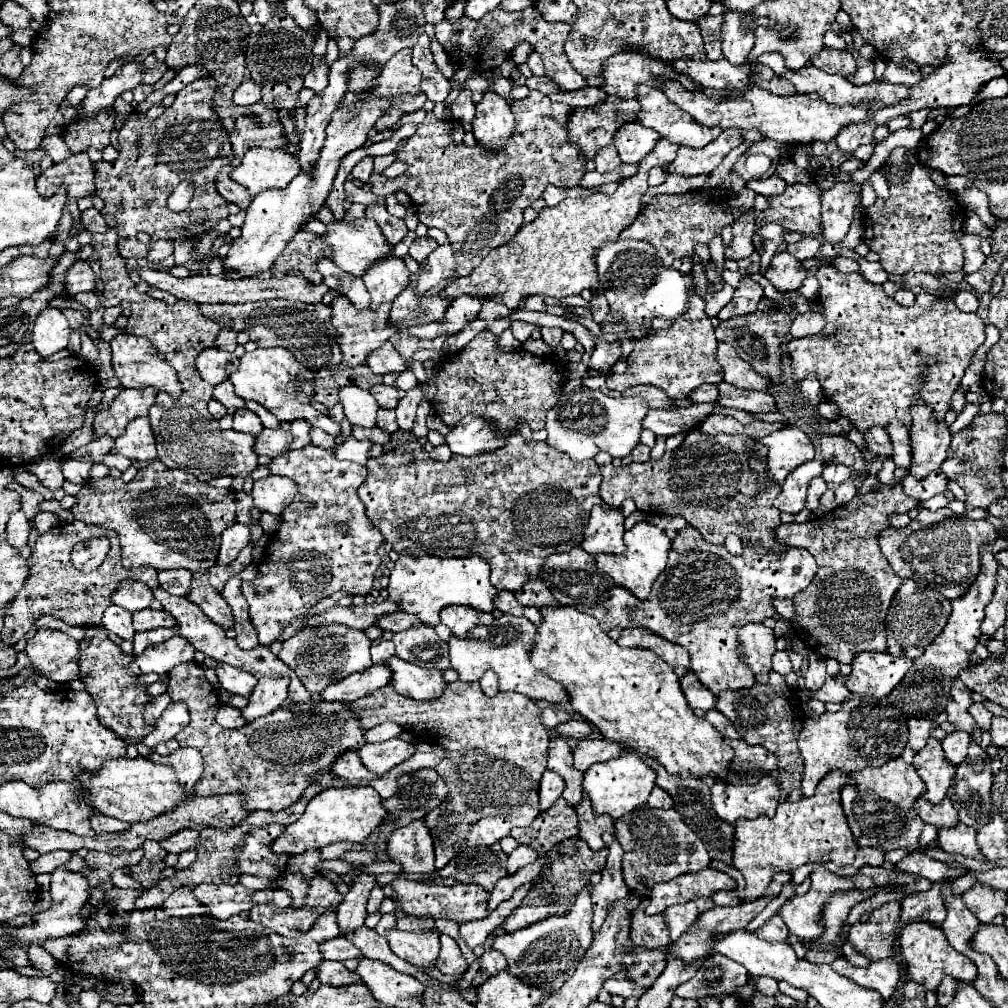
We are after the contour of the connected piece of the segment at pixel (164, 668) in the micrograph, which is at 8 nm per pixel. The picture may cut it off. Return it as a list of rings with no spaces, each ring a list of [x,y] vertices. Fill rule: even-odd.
[[[174,635],[172,639],[156,647],[148,647],[140,657],[136,657],[136,661],[132,663],[132,671],[136,671],[136,675],[158,673],[160,677],[164,677],[174,665],[192,659],[194,659],[194,647],[182,635]]]

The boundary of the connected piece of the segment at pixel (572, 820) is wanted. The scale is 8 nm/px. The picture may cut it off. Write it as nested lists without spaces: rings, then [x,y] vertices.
[[[562,797],[546,811],[542,811],[528,827],[510,833],[520,845],[532,847],[538,855],[546,855],[554,845],[564,839],[576,837],[576,811]]]

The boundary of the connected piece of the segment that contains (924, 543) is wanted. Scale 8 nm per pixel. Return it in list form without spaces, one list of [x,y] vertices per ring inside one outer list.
[[[948,507],[938,511],[920,509],[918,517],[908,523],[908,527],[898,529],[898,539],[884,537],[880,533],[880,547],[894,573],[902,579],[914,579],[918,585],[936,589],[948,599],[960,597],[970,583],[976,579],[980,569],[978,547],[982,543],[992,543],[996,539],[996,527],[988,519],[972,521],[952,513]]]

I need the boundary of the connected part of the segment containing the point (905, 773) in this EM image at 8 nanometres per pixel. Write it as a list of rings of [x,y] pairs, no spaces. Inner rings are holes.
[[[892,759],[882,767],[858,771],[858,785],[848,785],[842,791],[842,807],[858,847],[920,851],[918,839],[924,829],[924,821],[914,813],[914,803],[924,795],[924,791],[924,781],[904,759]]]

